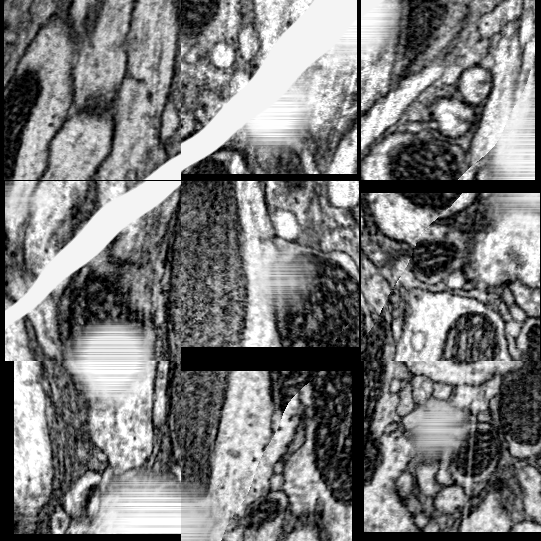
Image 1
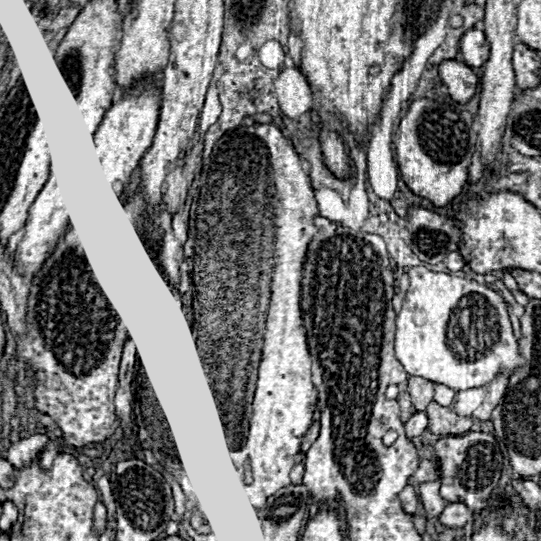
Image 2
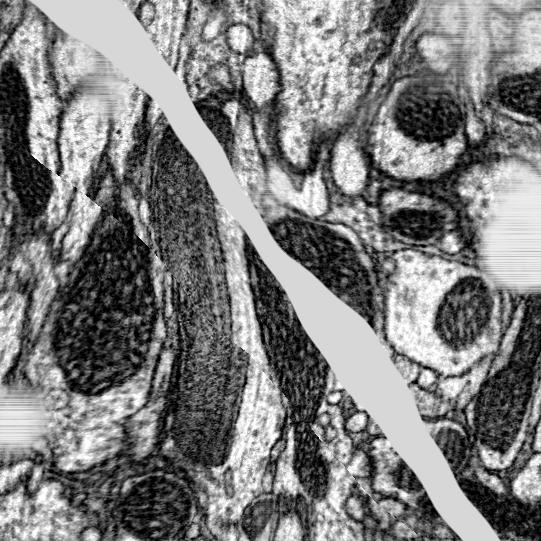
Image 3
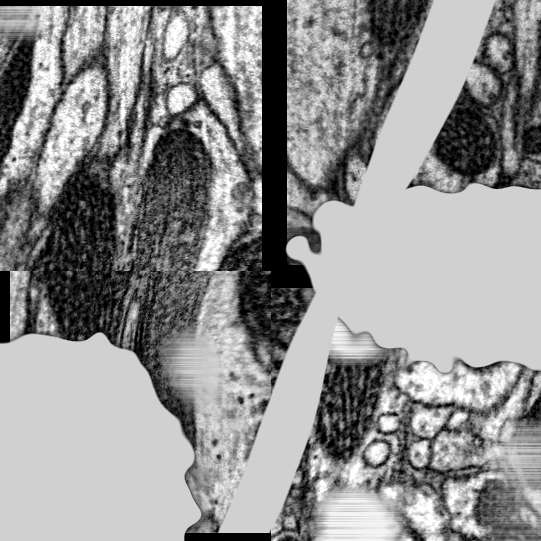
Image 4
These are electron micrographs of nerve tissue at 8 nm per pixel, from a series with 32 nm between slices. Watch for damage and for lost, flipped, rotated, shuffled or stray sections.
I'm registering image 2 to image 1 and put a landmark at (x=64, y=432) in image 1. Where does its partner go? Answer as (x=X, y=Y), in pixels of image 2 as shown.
(x=12, y=402)

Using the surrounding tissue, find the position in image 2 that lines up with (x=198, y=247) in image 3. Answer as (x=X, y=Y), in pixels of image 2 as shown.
(x=242, y=259)

